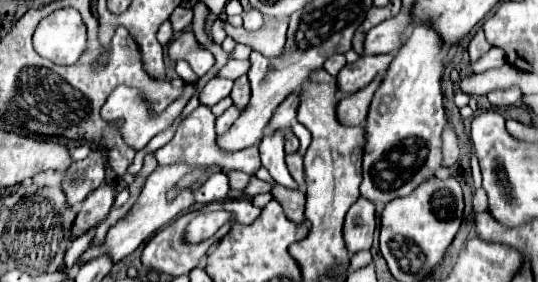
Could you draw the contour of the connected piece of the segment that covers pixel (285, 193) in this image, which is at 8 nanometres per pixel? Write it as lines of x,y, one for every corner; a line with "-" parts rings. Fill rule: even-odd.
275,185
271,189
271,193
273,193
273,199
277,199
283,205
285,215
293,223
305,221
305,193
301,193
299,189
289,189
289,187
281,187
281,185

